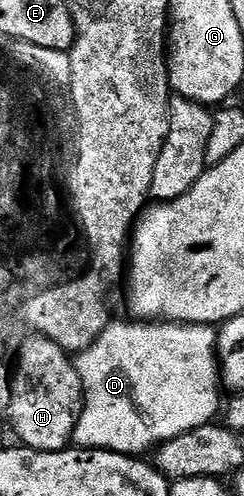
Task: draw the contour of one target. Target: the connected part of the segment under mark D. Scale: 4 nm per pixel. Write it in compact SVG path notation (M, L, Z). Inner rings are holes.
M111 321L99 333L99 337L87 350L76 356L75 366L81 375L81 388L85 391L85 401L81 405L81 416L73 434L73 443L81 449L96 449L98 451L117 451L120 455L134 457L144 456L144 451L152 452L162 443L171 441L183 433L191 433L200 427L210 426L213 419L218 418L223 407L221 399L222 388L219 386L219 360L217 357L217 331L212 326L203 323L170 323L168 321L132 321L133 323L117 323Z

